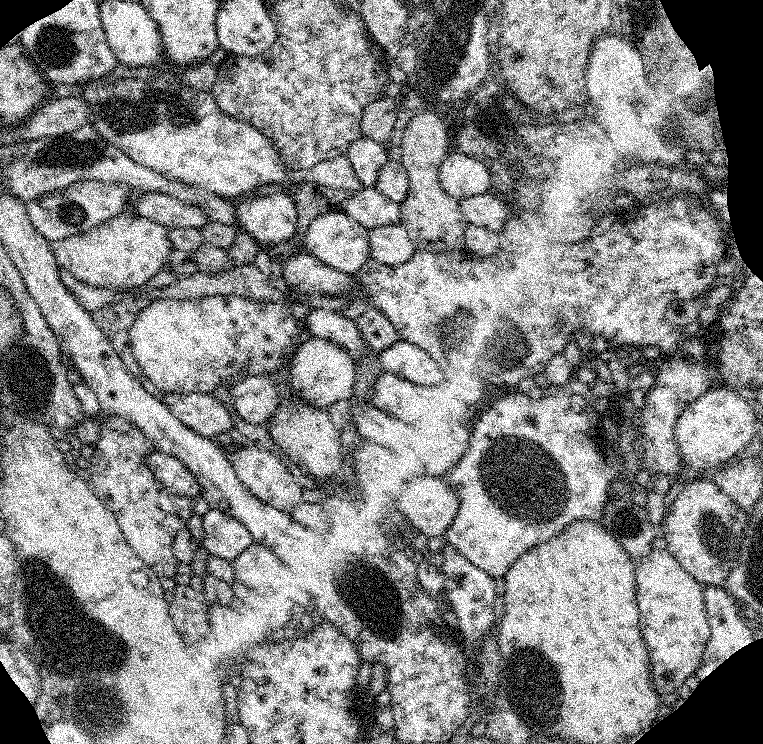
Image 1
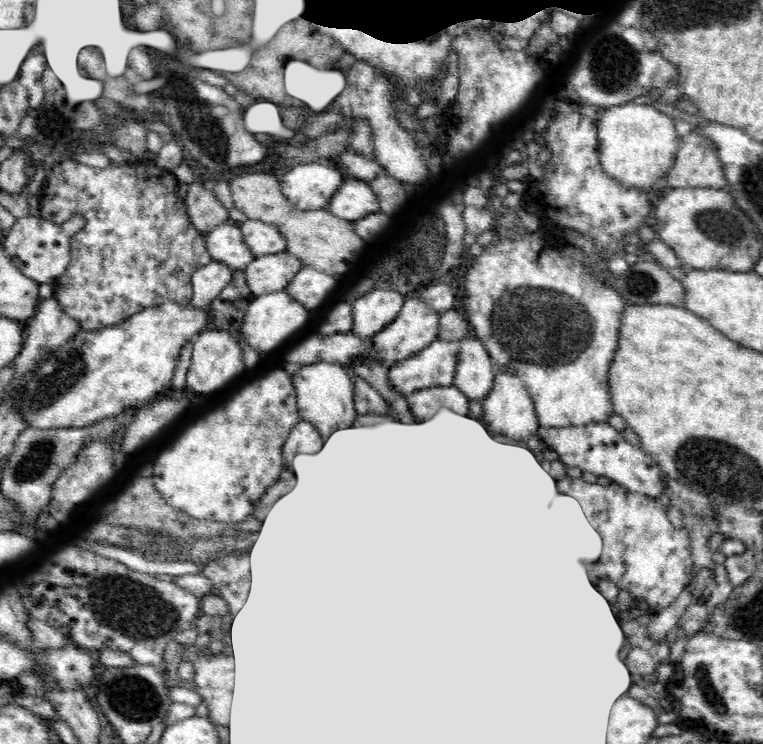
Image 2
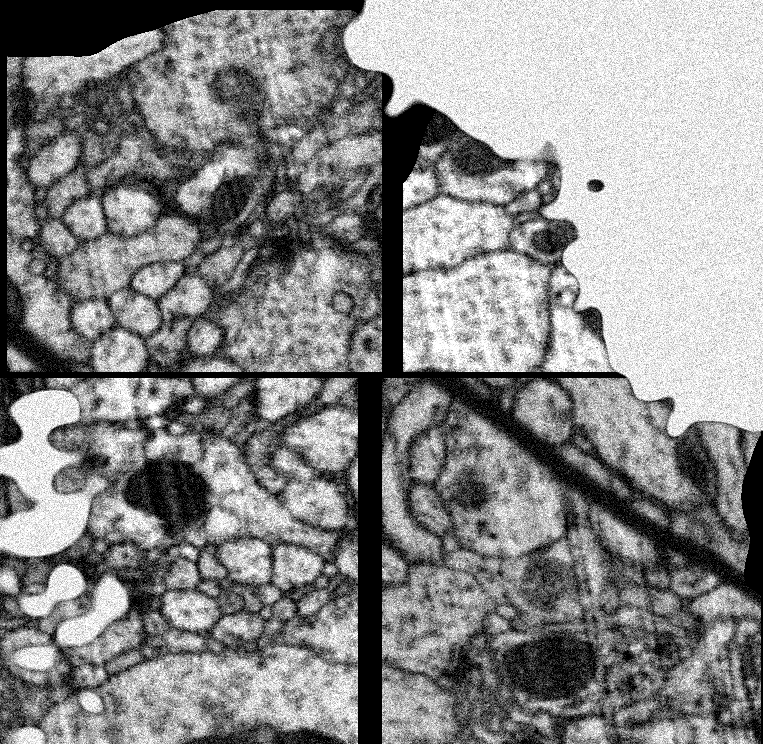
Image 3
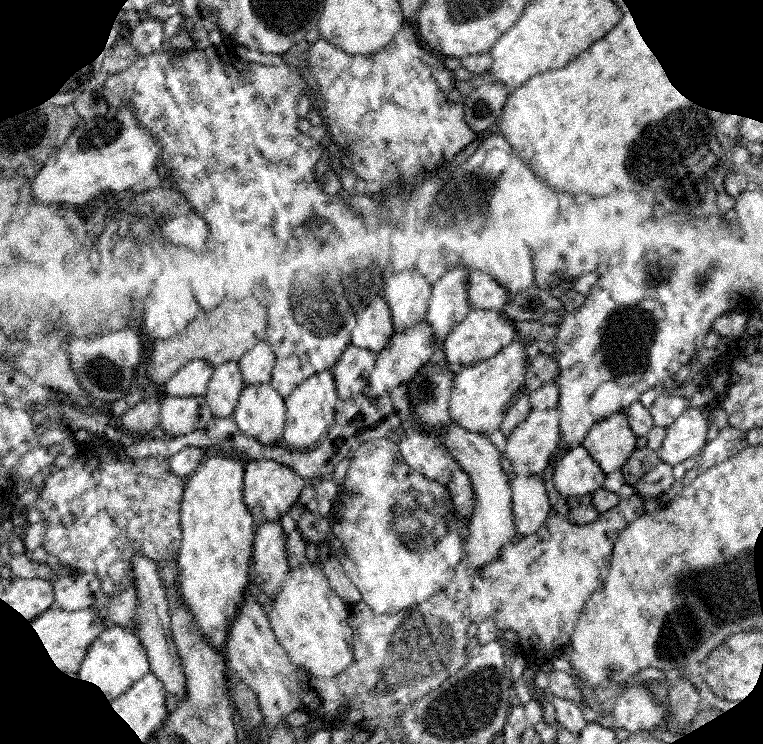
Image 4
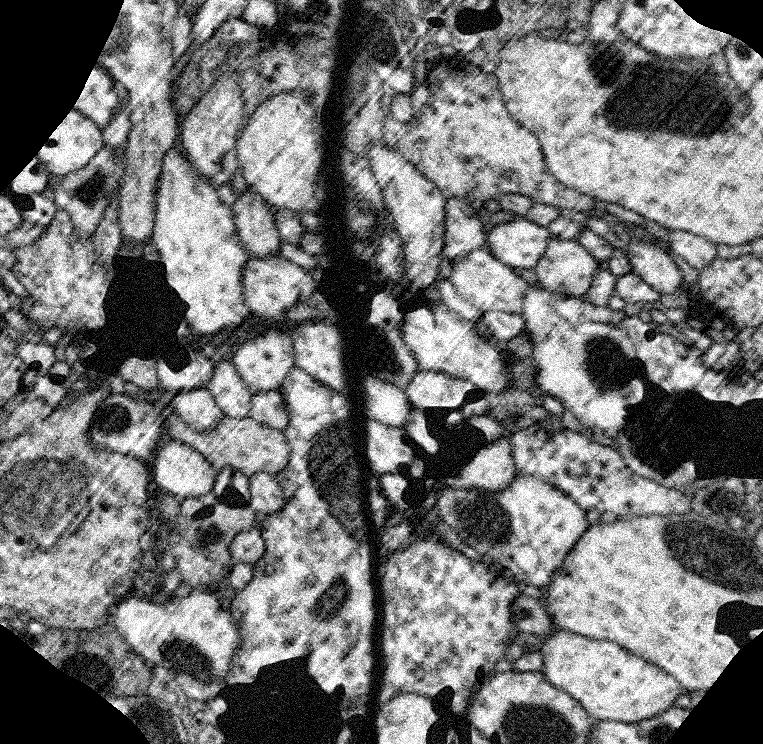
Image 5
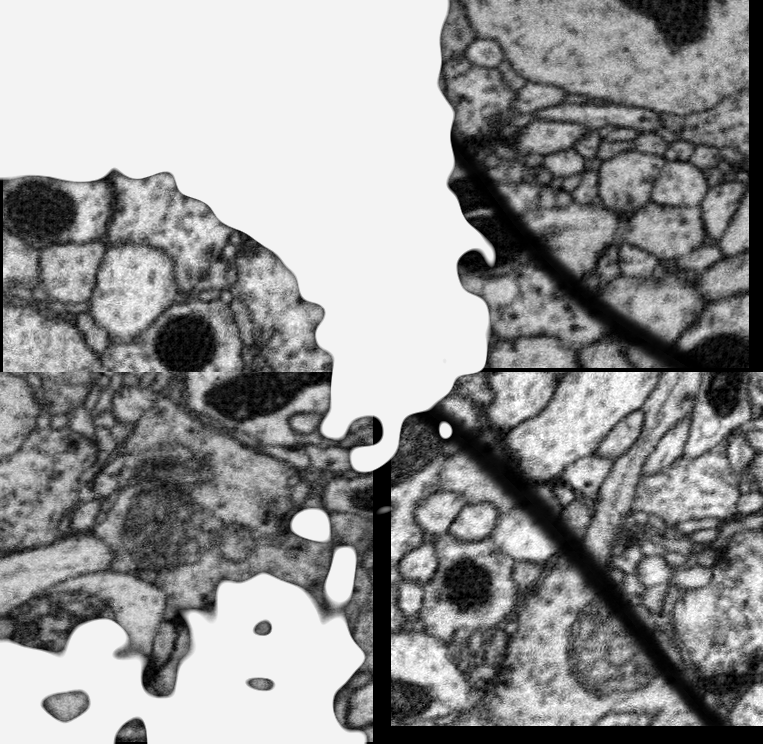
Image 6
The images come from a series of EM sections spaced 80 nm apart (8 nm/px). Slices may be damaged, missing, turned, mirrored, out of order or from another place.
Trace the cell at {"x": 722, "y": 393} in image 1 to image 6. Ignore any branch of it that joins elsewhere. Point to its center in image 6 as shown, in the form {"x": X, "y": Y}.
{"x": 135, "y": 284}

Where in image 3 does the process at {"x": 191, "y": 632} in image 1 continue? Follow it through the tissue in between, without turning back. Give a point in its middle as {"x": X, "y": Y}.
{"x": 233, "y": 630}

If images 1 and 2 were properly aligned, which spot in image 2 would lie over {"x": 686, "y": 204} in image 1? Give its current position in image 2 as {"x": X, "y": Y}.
{"x": 480, "y": 64}

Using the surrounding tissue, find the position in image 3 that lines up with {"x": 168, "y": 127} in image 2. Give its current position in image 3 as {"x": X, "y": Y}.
{"x": 279, "y": 193}

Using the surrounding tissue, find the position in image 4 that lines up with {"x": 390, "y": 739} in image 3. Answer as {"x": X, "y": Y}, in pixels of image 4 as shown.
{"x": 629, "y": 659}

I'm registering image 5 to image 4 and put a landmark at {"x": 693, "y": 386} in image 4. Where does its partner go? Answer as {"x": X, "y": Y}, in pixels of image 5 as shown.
{"x": 664, "y": 306}

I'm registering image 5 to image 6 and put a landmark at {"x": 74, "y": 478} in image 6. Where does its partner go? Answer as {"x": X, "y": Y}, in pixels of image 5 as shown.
{"x": 436, "y": 95}

